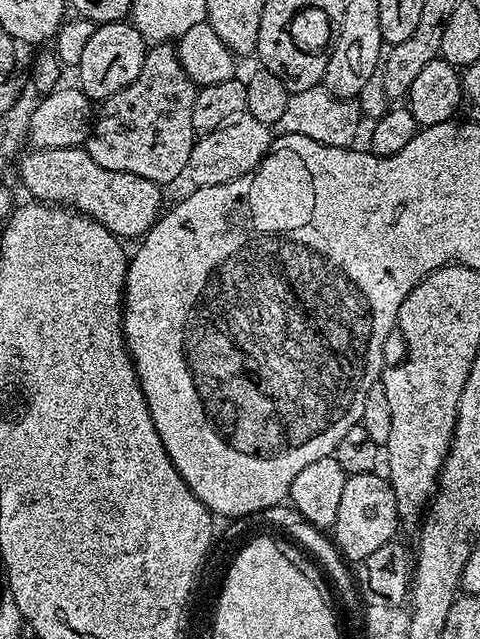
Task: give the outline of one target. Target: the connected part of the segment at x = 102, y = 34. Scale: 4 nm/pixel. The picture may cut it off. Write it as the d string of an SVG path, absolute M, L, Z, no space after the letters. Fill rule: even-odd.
M128 20L96 26L94 33L86 41L82 58L75 66L75 73L81 80L77 80L79 88L93 103L108 101L109 97L123 91L139 75L146 52L144 39Z

